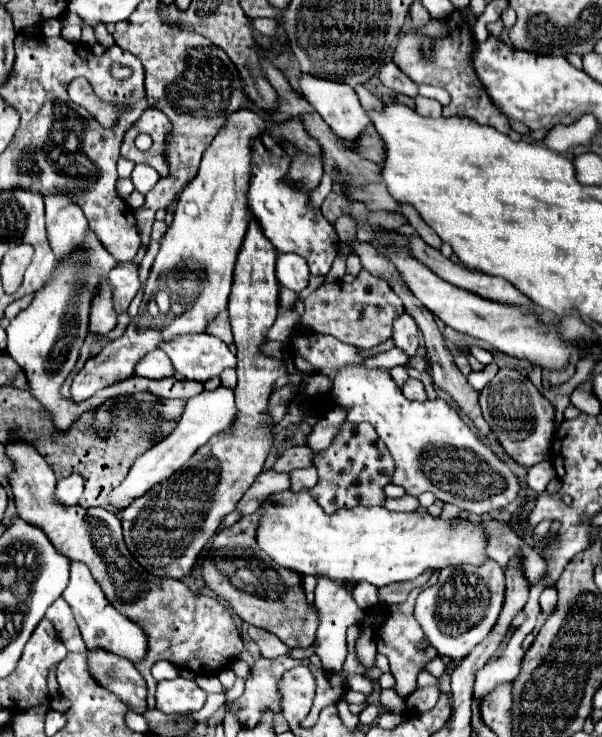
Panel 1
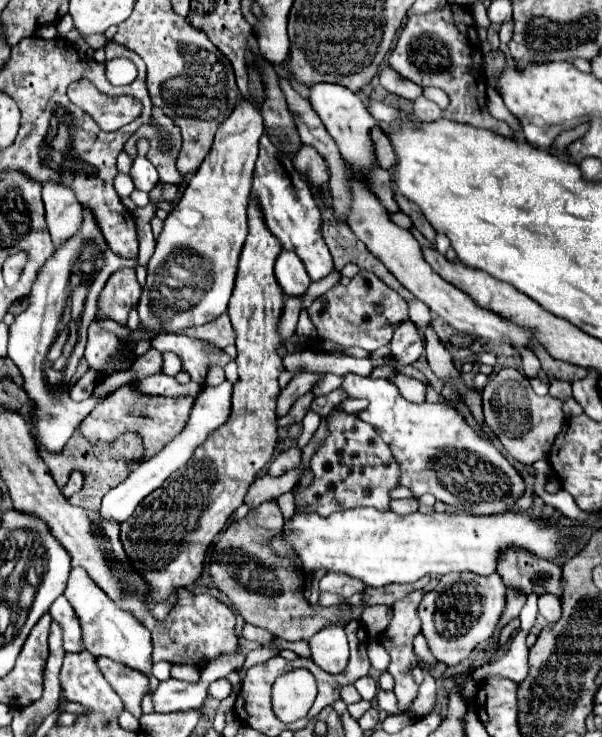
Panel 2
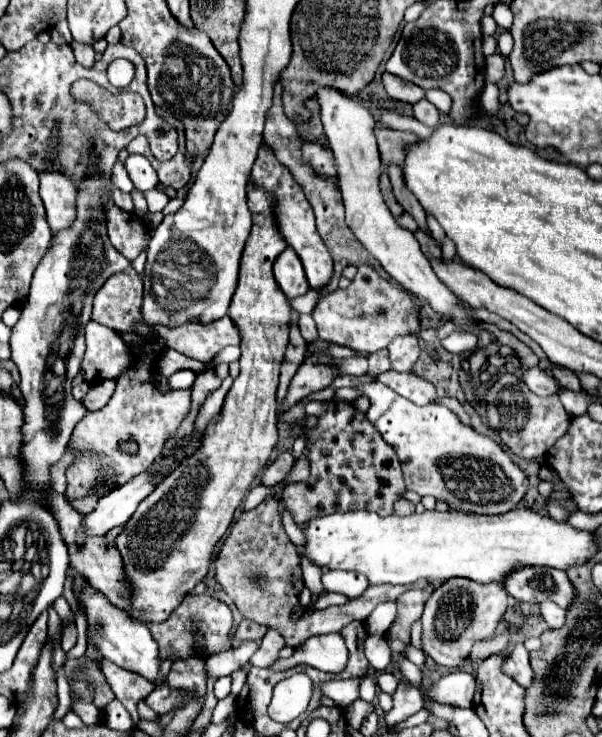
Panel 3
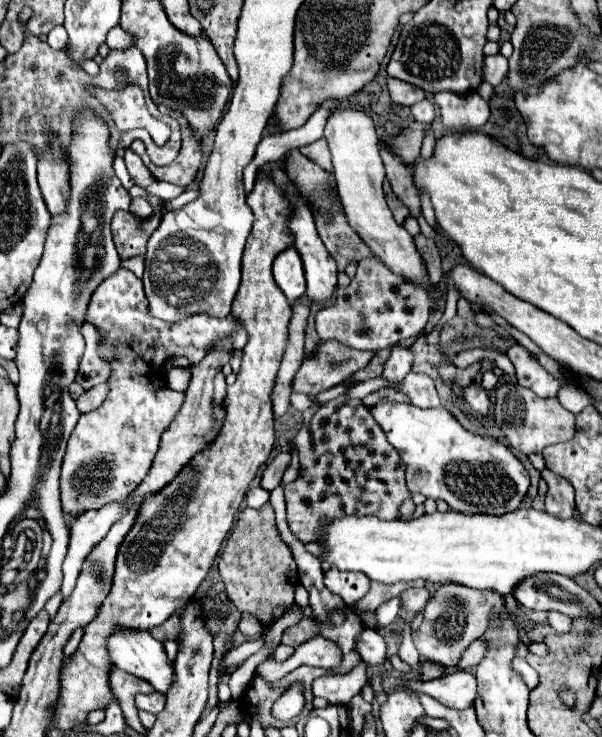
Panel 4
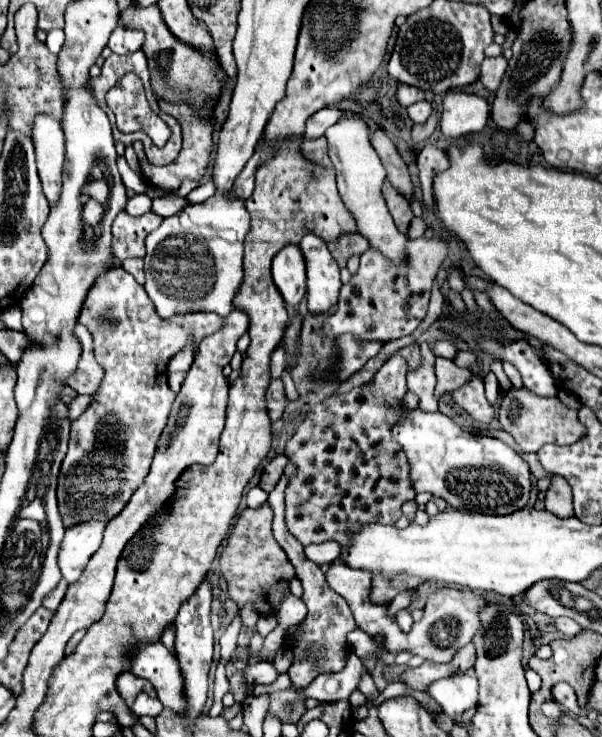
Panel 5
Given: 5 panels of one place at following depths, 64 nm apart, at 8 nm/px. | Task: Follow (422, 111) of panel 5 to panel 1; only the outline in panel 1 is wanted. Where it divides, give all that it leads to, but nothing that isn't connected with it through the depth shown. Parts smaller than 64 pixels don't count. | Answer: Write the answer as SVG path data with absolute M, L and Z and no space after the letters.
M418 96L416 98L416 108L414 108L420 116L428 116L428 118L440 118L442 116L442 106L436 100Z

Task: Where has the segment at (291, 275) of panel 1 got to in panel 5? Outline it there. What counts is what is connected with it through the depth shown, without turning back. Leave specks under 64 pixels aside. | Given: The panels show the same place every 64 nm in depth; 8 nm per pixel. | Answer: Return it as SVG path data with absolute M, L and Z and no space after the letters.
M286 244L272 260L272 278L288 306L306 296L306 260L296 244Z

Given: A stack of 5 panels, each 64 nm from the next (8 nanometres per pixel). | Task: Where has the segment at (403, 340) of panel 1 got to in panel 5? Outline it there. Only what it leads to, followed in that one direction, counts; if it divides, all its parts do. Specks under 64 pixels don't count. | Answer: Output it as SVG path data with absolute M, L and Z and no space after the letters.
M402 356L388 358L370 382L346 394L332 394L314 406L288 440L284 454L296 466L296 474L286 486L286 526L302 546L326 540L348 544L348 528L360 528L360 524L394 524L402 516L402 504L414 500L416 492L410 482L408 458L400 444L392 440L392 420L400 420L400 408L406 408L406 372L406 360Z

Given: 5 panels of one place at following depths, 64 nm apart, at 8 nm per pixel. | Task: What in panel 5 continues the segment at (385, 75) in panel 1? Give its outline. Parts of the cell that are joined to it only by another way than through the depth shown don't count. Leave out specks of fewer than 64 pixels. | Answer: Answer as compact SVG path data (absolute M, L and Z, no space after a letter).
M400 84L398 86L398 102L402 106L410 106L418 100L424 100L424 92L420 88L414 88L414 86L406 86L406 84Z

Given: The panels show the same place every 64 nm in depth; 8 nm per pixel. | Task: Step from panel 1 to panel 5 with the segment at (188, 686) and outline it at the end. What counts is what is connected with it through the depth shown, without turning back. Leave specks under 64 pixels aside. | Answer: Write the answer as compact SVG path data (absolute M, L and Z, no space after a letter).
M138 694L134 704L130 706L130 712L134 716L158 716L162 710L162 704L158 698L150 698L148 694Z

